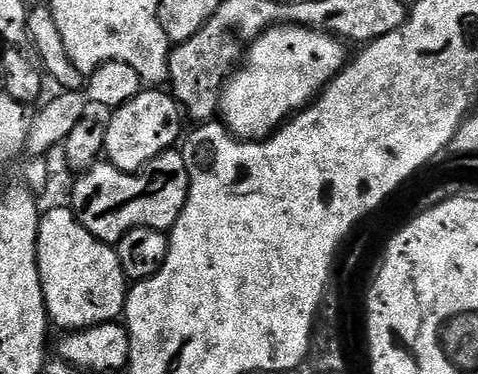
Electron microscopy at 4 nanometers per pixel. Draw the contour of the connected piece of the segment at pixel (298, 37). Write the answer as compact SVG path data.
M279 24L261 33L255 43L250 44L243 63L225 81L221 89L220 119L232 135L243 140L264 138L277 131L290 116L313 103L314 96L345 67L346 45L327 32L315 28L303 28L300 24Z

